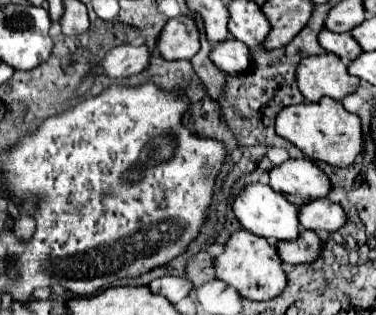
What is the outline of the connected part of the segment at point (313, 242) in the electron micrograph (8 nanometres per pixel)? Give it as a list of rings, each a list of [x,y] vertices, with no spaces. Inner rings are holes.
[[[305,229],[305,231],[299,231],[297,239],[277,241],[275,247],[277,247],[277,253],[283,263],[297,265],[297,263],[315,261],[315,257],[319,255],[319,251],[323,247],[323,241],[313,231]]]

